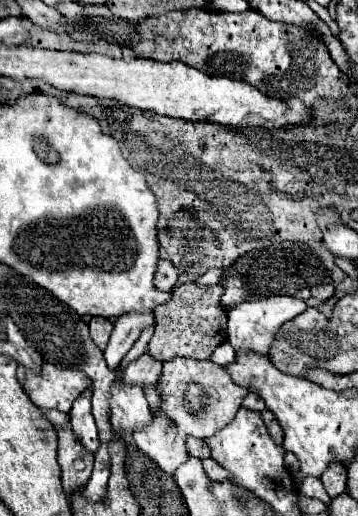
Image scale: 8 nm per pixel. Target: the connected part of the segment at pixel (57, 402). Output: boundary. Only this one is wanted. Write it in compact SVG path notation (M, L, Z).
M43 363L41 373L27 371L23 389L39 409L57 409L63 413L71 411L73 401L91 387L87 375L75 369L59 369Z

